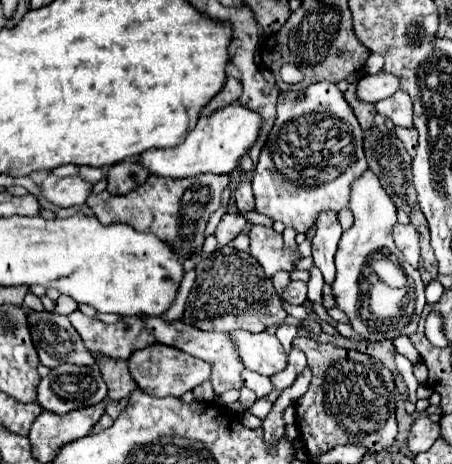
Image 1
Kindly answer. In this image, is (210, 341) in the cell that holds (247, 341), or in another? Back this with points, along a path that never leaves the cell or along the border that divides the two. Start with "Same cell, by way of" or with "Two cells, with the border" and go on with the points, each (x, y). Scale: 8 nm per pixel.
Two cells, with the border (228, 333), (229, 340), (231, 341), (231, 344), (234, 344), (234, 347), (237, 349), (237, 352), (239, 353), (239, 358), (243, 361), (244, 367)

